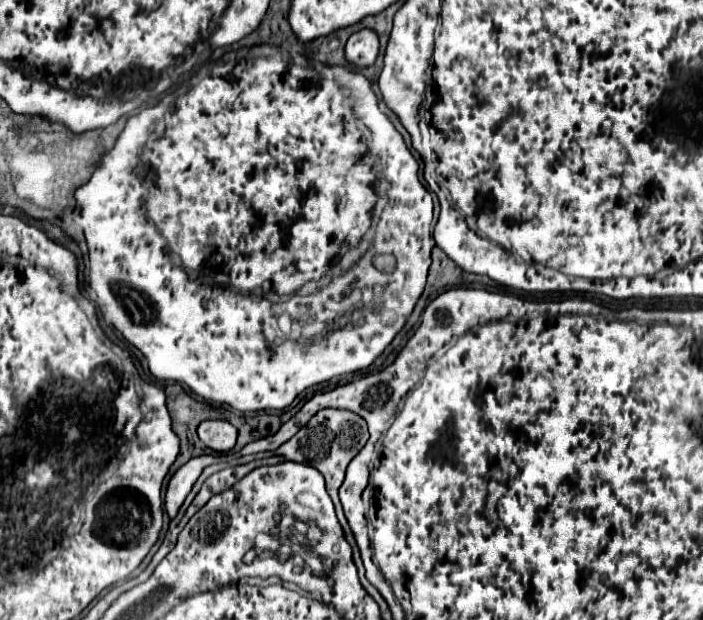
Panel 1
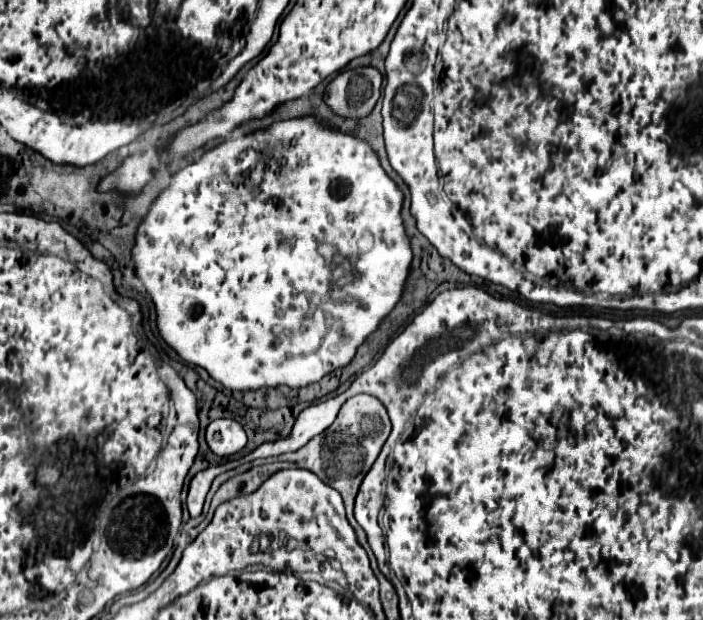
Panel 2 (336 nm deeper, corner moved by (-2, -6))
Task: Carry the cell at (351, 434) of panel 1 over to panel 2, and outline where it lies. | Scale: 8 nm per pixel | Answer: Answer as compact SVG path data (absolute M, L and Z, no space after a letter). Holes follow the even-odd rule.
M355 395L345 401L335 423L329 429L325 429L321 435L313 437L303 449L289 453L289 461L295 463L297 467L313 471L323 483L335 487L341 493L347 515L353 521L351 511L359 485L367 475L367 471L371 469L371 465L375 463L389 433L391 433L391 421L383 403L373 395Z

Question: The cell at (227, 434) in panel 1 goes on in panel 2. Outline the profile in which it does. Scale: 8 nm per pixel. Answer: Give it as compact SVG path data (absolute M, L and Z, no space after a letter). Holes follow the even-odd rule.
M215 419L215 421L211 421L205 437L207 437L209 449L219 457L239 453L247 443L247 435L243 431L243 425L235 419Z

